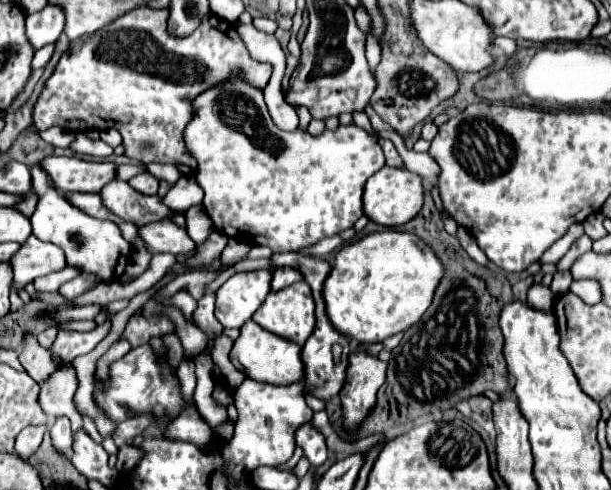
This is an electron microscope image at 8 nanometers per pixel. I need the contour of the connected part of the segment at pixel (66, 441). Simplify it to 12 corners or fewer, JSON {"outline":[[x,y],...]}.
{"outline":[[66,416],[50,428],[54,448],[72,456],[72,430]]}

